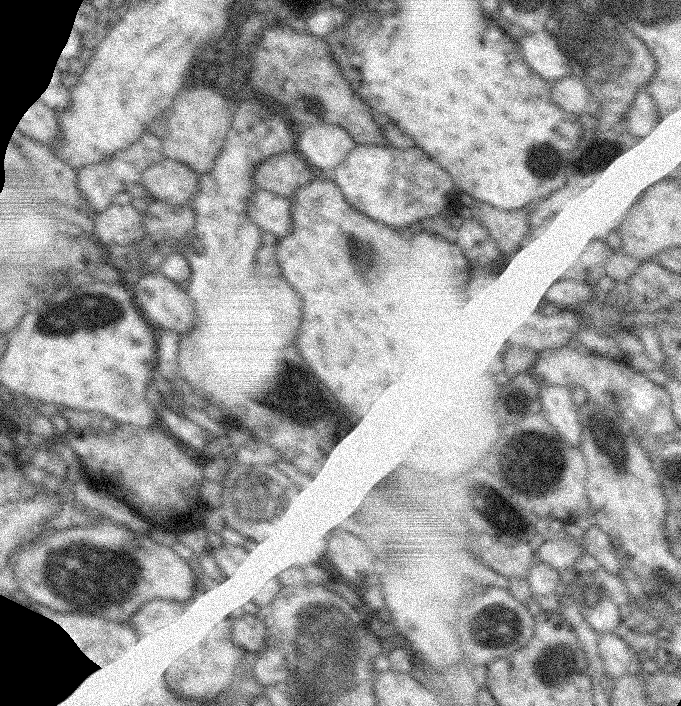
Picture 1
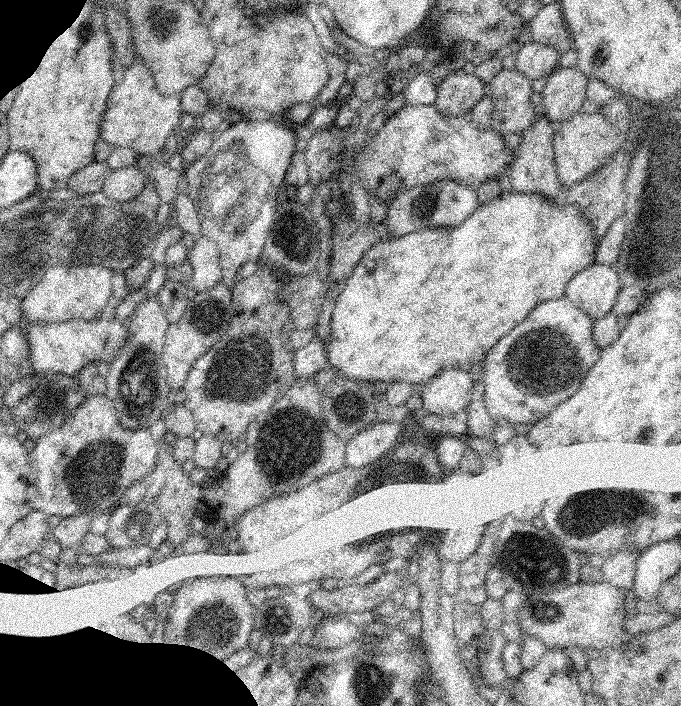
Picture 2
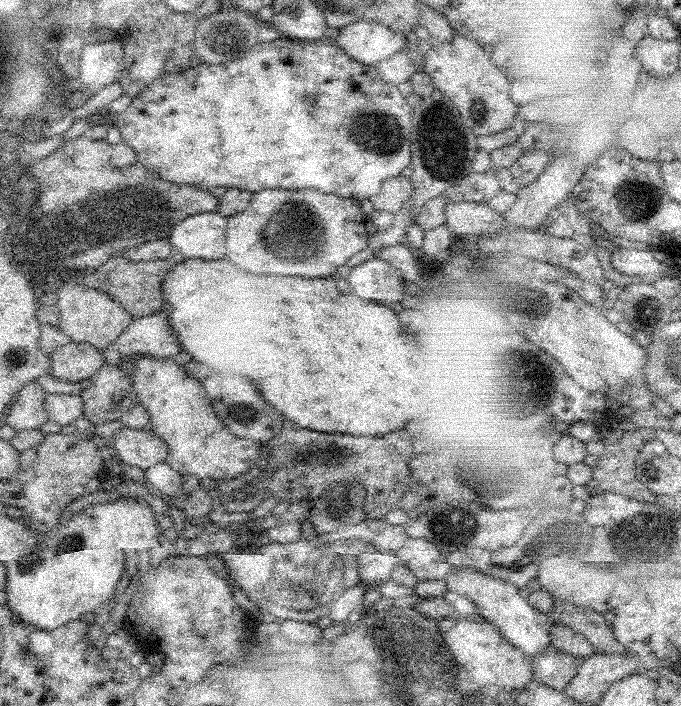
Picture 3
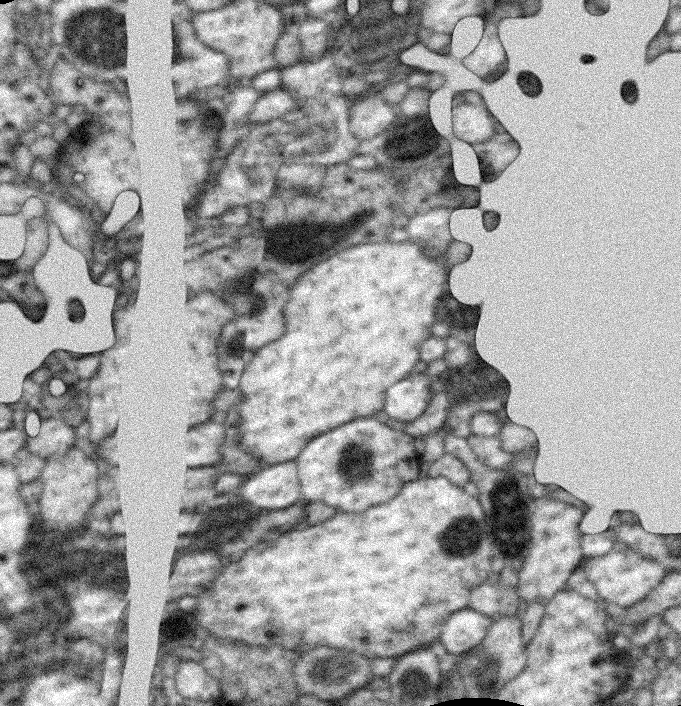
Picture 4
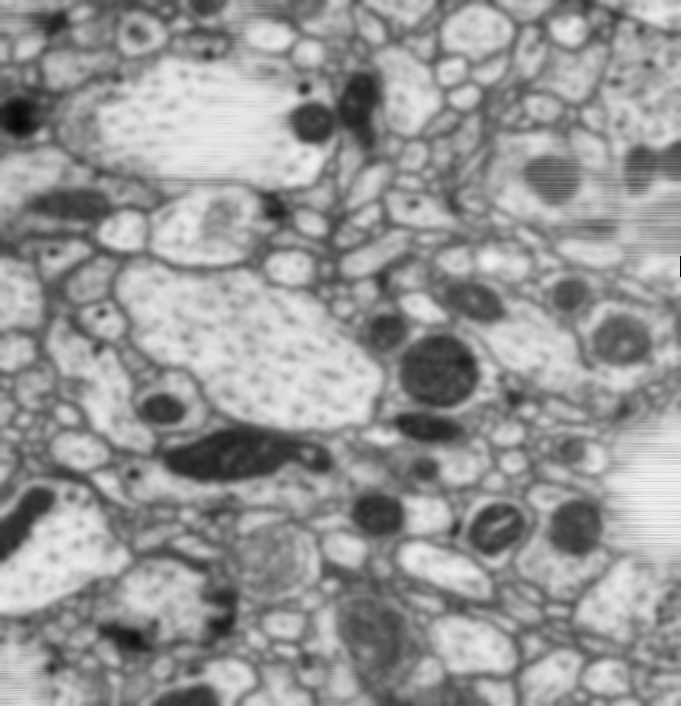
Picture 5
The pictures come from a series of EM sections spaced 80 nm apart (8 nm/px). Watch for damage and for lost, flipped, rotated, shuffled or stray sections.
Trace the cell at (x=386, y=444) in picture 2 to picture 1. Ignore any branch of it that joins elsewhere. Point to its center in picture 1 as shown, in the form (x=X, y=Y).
(x=556, y=402)

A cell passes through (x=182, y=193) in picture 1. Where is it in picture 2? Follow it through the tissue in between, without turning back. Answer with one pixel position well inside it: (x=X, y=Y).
(x=564, y=91)

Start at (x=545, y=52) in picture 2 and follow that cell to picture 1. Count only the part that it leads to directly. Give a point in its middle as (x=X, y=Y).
(x=120, y=226)

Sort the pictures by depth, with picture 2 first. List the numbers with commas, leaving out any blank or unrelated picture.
2, 3, 4, 5, 1

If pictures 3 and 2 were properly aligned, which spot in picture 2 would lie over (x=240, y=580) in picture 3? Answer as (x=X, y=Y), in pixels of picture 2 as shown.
(x=264, y=127)

